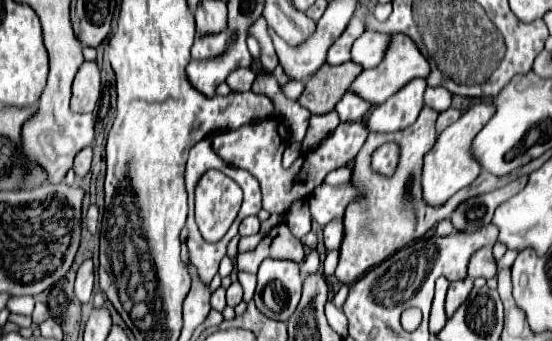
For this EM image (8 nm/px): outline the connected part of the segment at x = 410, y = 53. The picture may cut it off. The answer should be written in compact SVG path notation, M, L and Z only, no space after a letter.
M394 33L391 36L391 42L387 46L387 52L385 52L381 64L371 68L371 70L365 70L363 74L359 74L353 80L349 92L359 94L359 98L363 98L371 106L375 106L375 104L383 104L389 96L393 96L397 90L401 90L409 80L425 78L427 74L429 74L429 64L423 58L423 54L419 52L419 48L415 46L413 40L405 34Z

